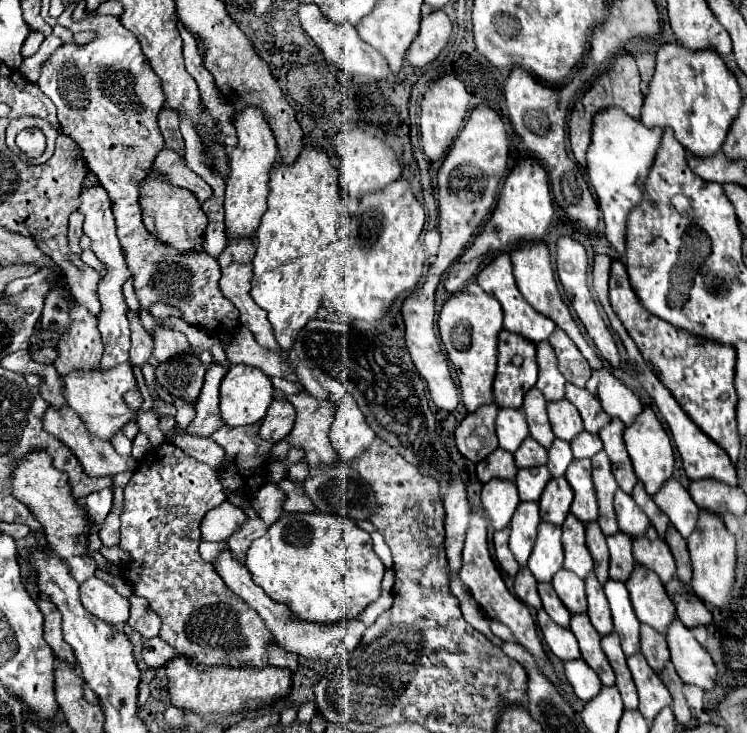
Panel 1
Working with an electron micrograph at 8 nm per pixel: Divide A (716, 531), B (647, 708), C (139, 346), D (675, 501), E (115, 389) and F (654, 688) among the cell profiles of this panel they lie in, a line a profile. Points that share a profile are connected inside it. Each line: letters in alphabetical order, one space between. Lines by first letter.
A
B F
C
D
E

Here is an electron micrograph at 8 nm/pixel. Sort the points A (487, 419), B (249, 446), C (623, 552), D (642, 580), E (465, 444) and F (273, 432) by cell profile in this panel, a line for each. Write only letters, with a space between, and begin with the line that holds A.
A E
B
C
D
F

